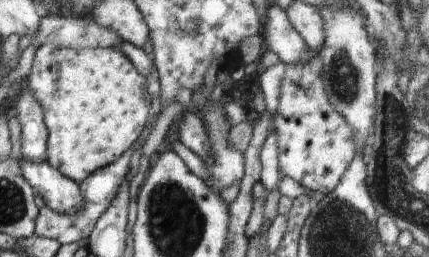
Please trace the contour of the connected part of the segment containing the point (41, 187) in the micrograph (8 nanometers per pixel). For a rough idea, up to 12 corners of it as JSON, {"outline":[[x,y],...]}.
{"outline":[[19,159],[36,195],[59,214],[77,214],[83,196],[77,183],[49,162]]}

